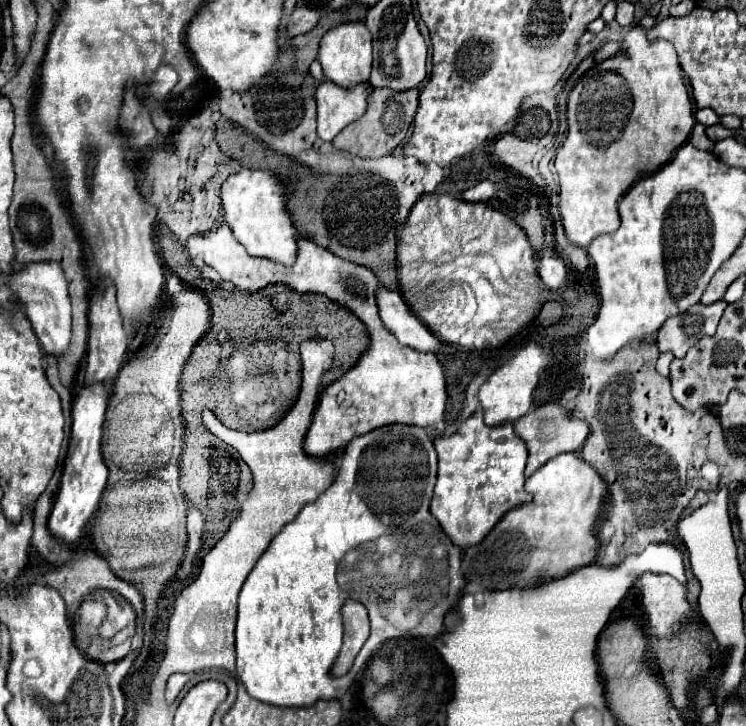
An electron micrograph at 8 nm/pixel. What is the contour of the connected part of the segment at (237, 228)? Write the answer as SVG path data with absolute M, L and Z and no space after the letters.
M241 169L225 179L221 185L221 201L225 211L225 221L231 227L235 239L247 249L249 255L269 257L283 265L293 265L297 255L297 231L287 217L283 207L285 191L279 185L279 177L271 175L269 171L259 169Z

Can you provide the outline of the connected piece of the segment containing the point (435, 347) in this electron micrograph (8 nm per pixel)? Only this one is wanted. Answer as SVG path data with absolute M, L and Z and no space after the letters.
M379 287L377 305L385 327L391 329L391 333L403 345L419 351L431 351L431 353L439 351L443 343L423 325L423 321L415 317L415 313L411 313L401 291L389 291Z

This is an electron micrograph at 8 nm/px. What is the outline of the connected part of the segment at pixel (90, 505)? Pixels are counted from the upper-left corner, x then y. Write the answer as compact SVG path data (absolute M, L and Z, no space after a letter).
M103 385L83 387L75 393L73 431L71 431L69 451L67 451L57 499L47 523L47 527L51 529L51 535L59 537L67 545L75 545L81 539L83 529L87 527L91 515L95 513L101 493L107 485L107 467L101 457L101 427L105 419L105 409L107 409L107 393Z

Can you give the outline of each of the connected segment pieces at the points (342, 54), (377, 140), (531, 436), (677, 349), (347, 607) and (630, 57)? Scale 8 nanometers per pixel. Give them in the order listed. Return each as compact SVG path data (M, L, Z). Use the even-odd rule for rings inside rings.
M347 21L347 23L333 27L331 31L327 31L325 37L321 39L317 59L321 61L325 77L341 87L353 87L361 81L367 81L369 73L371 73L373 55L371 55L371 33L367 31L365 23L363 21L357 21L357 23Z
M373 89L373 93L369 95L369 107L367 107L365 115L359 117L357 121L349 123L333 139L335 149L349 151L357 157L369 157L369 159L383 157L383 155L391 153L407 137L407 129L409 129L411 119L417 111L417 103L419 103L417 99L419 99L417 89L407 89L405 93L395 93L395 89Z
M547 401L545 405L533 407L527 415L519 417L513 425L515 425L515 433L519 437L523 437L523 441L527 443L527 449L529 449L529 459L527 459L527 469L525 469L527 477L531 473L535 473L551 457L555 457L559 453L581 449L589 435L589 429L579 429L575 417L563 405L559 405L559 401Z
M723 299L711 305L697 303L687 313L667 319L657 333L659 351L671 351L675 357L683 357L701 337L715 333L725 307L727 301Z
M347 601L343 605L343 625L344 635L341 653L339 653L339 659L337 659L335 667L331 669L335 677L345 675L351 669L353 659L369 637L367 609L357 601Z
M631 27L623 37L623 49L589 69L573 87L567 101L569 131L563 147L555 155L555 169L561 189L561 219L565 235L571 243L587 247L597 235L613 233L619 227L617 203L621 195L643 175L653 173L673 157L673 151L683 145L695 125L695 115L687 87L683 83L681 65L675 47L669 41L647 39L647 29Z

